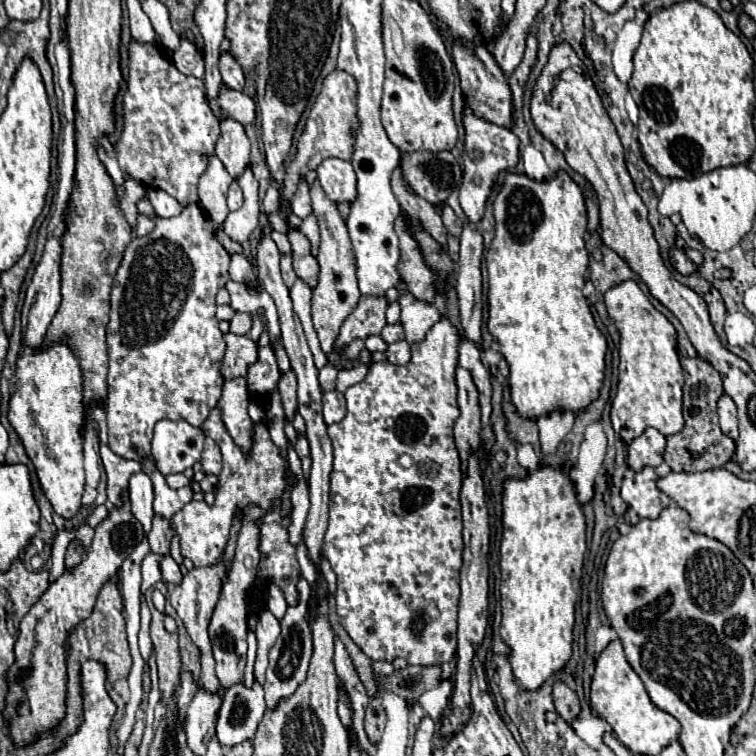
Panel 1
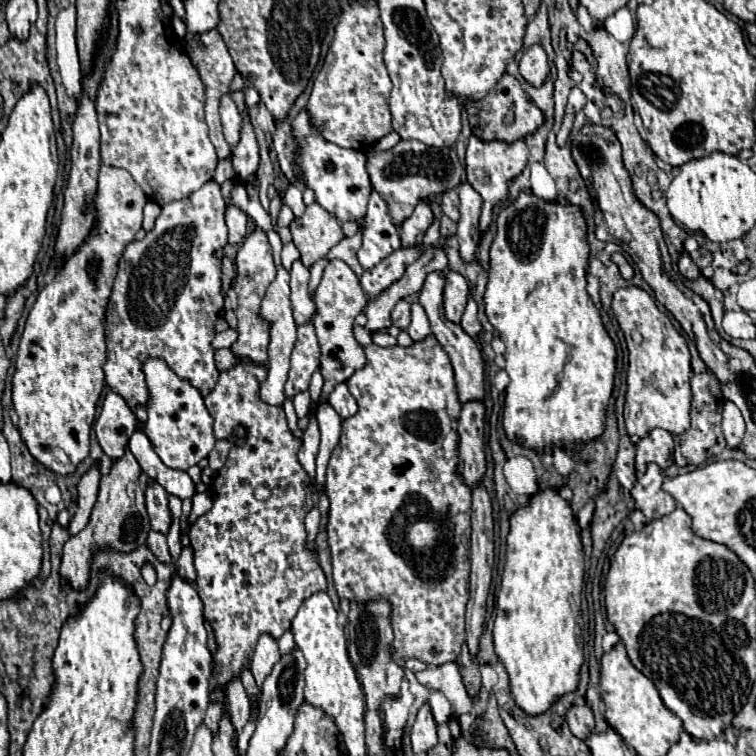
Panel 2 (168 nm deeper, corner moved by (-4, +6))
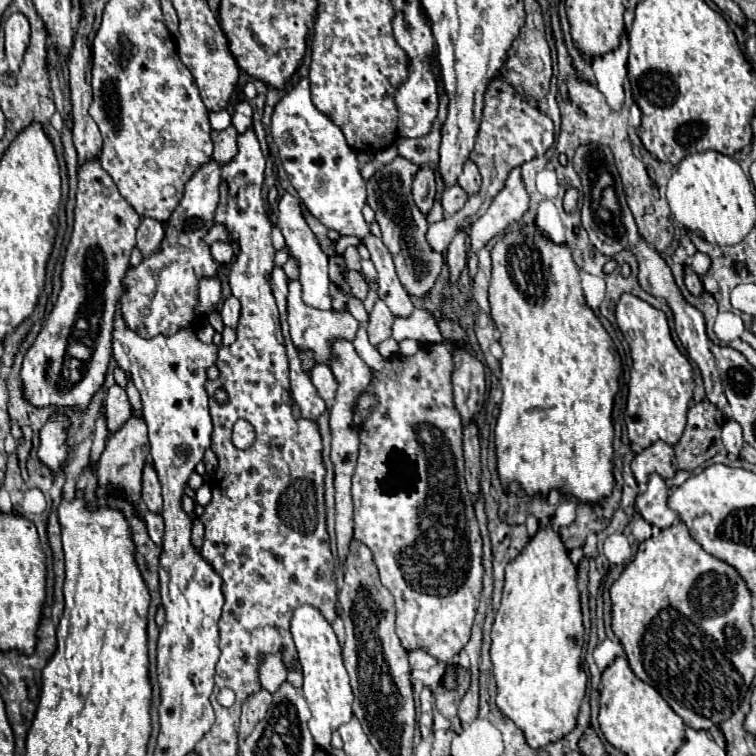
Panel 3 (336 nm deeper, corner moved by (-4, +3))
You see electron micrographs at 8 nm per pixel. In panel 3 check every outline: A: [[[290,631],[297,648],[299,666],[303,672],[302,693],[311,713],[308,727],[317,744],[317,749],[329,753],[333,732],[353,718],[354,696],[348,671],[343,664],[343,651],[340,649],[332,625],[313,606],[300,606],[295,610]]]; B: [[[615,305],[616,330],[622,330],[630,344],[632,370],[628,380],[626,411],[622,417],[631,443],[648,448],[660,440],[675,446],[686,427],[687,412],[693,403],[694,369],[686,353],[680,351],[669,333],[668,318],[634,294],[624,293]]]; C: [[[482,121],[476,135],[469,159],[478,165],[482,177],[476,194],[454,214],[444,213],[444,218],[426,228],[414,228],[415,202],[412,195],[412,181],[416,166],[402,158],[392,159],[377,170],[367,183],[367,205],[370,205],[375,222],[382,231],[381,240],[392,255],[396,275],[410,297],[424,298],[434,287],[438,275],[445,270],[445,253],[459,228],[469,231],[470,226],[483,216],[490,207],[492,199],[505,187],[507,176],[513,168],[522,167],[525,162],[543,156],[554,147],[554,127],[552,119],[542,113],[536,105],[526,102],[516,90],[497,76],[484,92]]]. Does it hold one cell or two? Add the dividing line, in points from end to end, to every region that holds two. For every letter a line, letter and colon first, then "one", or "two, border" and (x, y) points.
A: one
B: one
C: two, border (427, 232), (425, 234), (426, 241), (436, 251), (443, 254)

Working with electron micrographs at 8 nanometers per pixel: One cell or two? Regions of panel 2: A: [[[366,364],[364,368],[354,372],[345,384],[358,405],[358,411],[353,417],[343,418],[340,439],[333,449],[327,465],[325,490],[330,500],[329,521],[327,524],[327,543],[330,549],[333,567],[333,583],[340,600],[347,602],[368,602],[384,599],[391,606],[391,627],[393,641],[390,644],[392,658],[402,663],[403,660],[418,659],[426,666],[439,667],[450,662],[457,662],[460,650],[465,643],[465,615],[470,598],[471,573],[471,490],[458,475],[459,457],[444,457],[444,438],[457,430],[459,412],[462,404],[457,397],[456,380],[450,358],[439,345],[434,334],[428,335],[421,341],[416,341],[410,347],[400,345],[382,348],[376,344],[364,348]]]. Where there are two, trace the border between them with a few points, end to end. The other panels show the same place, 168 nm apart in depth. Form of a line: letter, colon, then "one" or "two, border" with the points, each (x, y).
A: one

